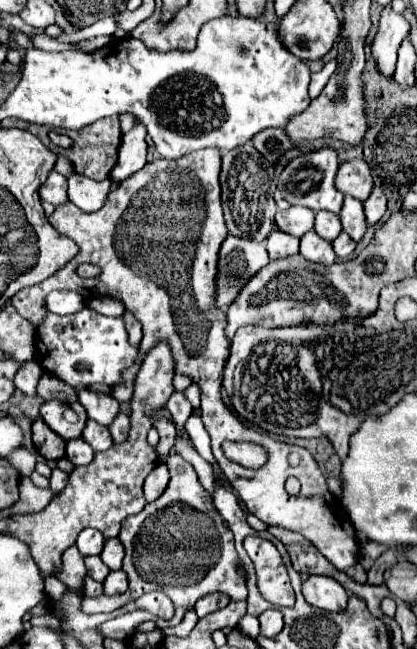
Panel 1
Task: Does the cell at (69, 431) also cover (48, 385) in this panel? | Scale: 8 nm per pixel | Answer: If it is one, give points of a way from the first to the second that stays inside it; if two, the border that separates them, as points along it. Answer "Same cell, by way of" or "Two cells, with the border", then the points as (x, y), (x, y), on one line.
Two cells, with the border (46, 401), (58, 400), (68, 403), (75, 403), (78, 401)

